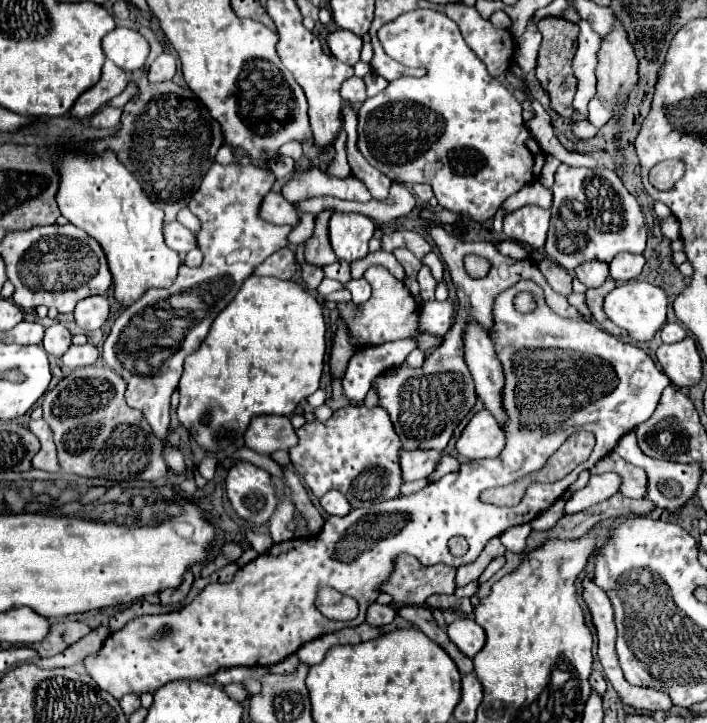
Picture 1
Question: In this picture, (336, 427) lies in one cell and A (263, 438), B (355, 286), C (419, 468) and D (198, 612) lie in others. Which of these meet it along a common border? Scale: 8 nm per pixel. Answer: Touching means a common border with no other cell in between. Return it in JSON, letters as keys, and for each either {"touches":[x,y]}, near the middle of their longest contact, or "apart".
{"A":{"touches":[297,441]},"B":"apart","C":{"touches":[399,467]},"D":{"touches":[376,503]}}

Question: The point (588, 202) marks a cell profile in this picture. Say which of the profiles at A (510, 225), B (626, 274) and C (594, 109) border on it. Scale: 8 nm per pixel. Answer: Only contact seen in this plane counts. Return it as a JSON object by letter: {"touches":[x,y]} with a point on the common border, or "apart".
{"A":{"touches":[548,230]},"B":{"touches":[622,252]},"C":"apart"}

